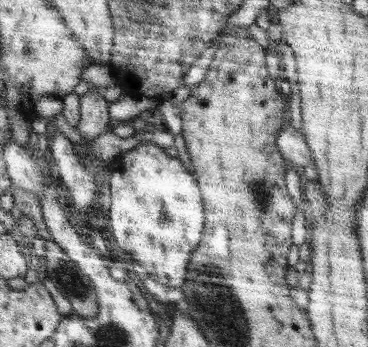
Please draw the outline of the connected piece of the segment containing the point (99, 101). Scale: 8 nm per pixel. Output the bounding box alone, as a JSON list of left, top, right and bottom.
[77,90,112,142]

